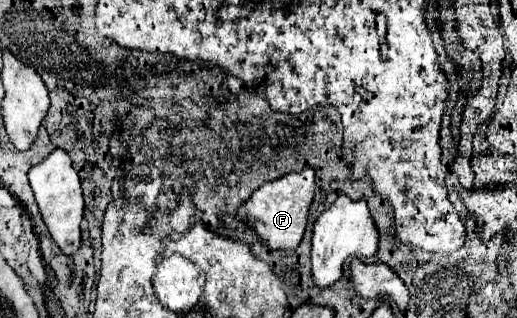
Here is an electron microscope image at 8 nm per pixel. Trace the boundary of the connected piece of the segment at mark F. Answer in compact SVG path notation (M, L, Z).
M304 168L298 174L286 174L278 180L262 184L254 194L236 210L236 218L246 222L248 226L254 228L254 232L262 238L262 242L270 250L294 250L306 228L308 220L308 208L314 196L314 170Z

